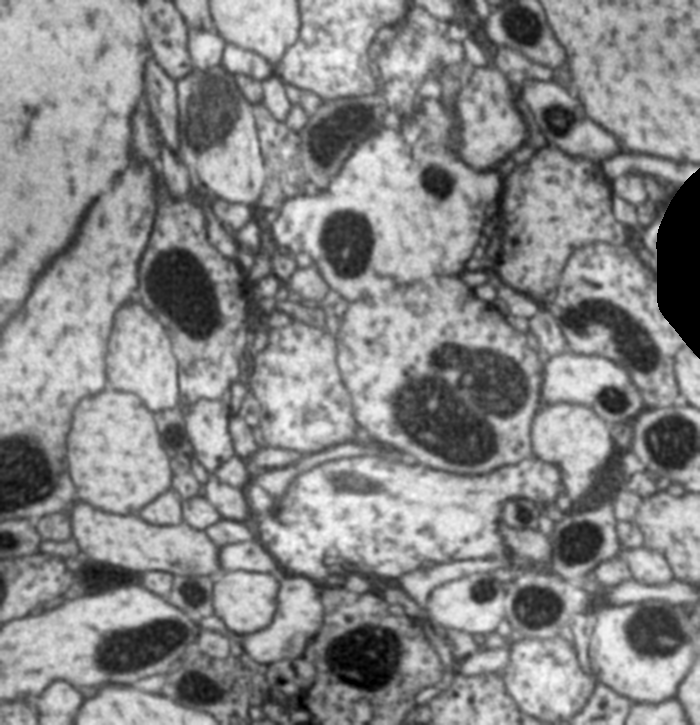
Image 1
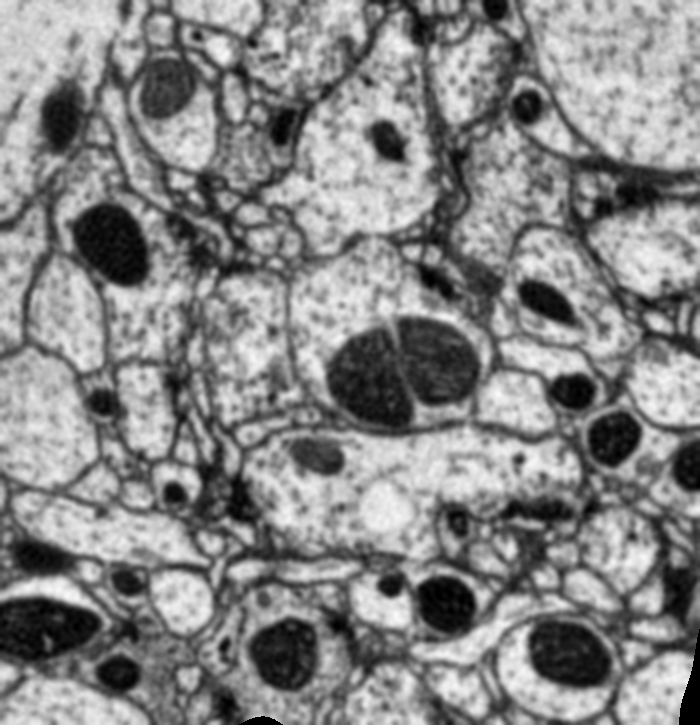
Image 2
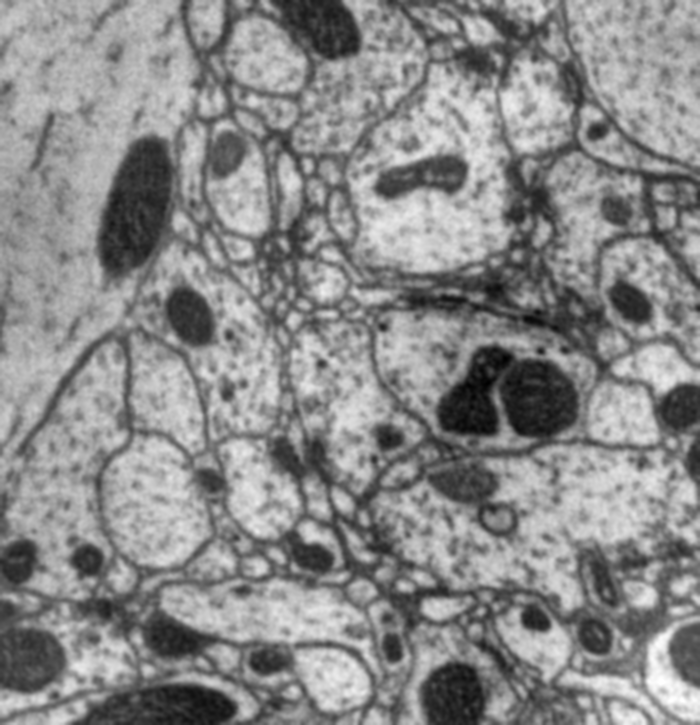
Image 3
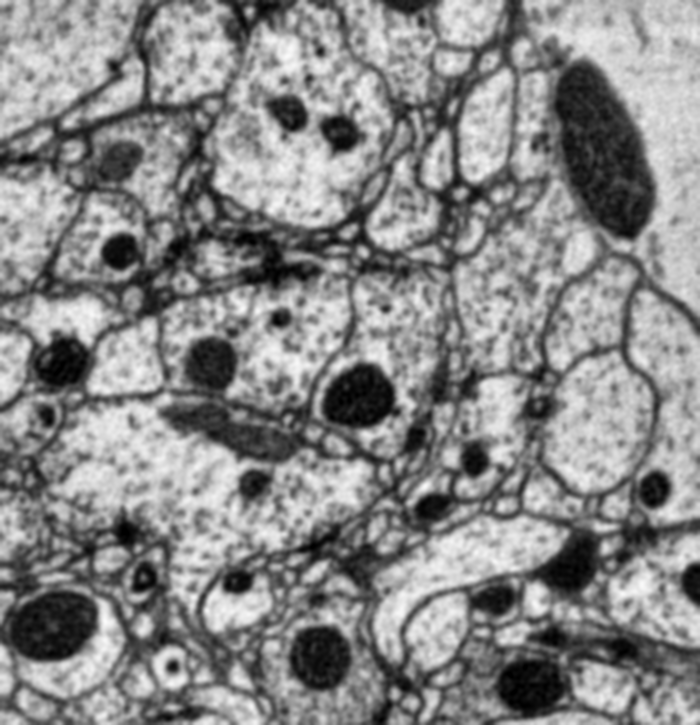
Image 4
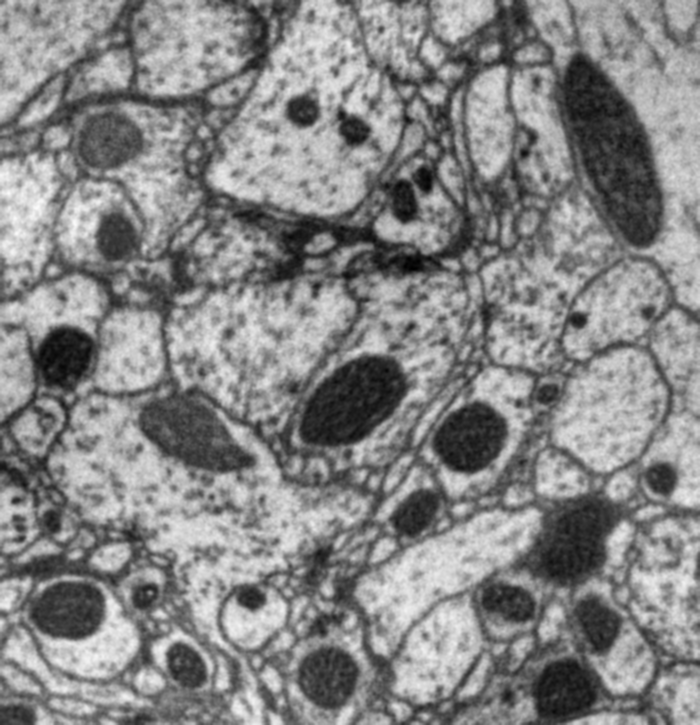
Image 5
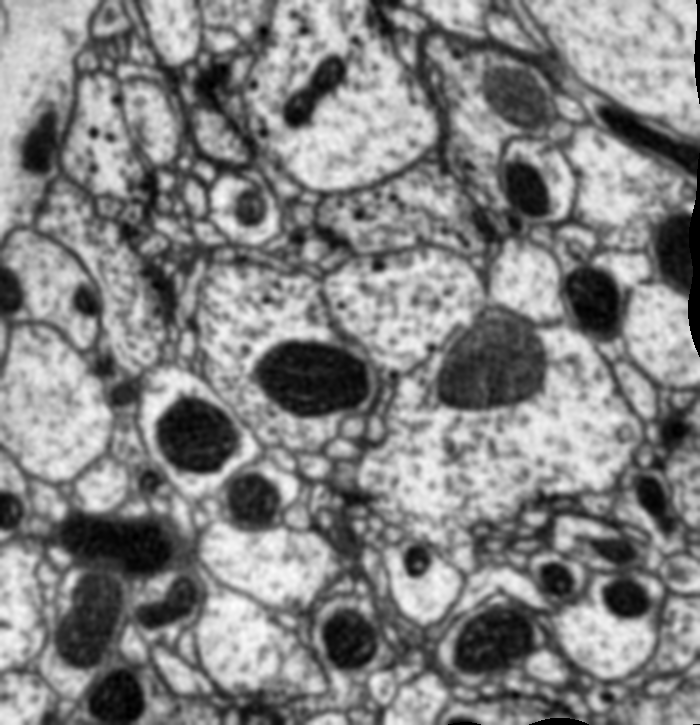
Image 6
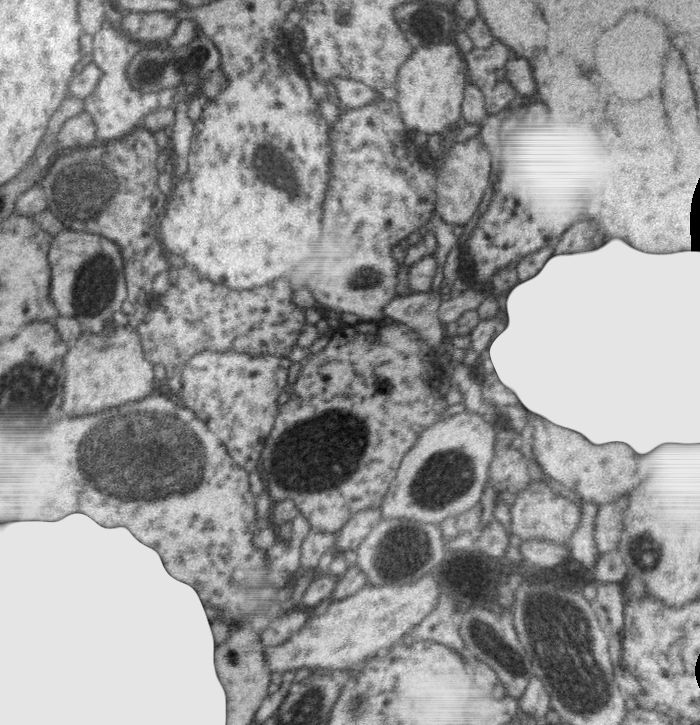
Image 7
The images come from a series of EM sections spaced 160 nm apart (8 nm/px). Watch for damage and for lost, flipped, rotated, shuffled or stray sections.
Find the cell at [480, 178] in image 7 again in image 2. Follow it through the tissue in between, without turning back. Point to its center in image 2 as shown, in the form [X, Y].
[175, 111]

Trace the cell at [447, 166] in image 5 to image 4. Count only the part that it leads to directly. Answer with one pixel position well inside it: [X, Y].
[437, 168]

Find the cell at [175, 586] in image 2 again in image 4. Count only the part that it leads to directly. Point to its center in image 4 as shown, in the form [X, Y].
[434, 634]

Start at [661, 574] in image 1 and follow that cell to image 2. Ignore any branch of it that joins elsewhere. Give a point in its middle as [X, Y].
[583, 588]

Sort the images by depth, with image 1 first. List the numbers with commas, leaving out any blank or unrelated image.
1, 2, 3, 4, 5, 6, 7

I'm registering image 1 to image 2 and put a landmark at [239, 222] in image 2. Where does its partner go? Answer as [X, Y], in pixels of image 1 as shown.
[280, 254]

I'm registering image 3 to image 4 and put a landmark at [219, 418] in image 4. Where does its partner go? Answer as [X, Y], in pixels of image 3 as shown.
[523, 452]

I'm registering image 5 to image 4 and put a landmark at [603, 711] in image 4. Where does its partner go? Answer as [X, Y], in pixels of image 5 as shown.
[620, 705]

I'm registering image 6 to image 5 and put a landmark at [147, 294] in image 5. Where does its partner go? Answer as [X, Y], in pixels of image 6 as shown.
[516, 247]

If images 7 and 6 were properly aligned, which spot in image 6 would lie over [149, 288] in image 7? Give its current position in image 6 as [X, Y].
[467, 184]

